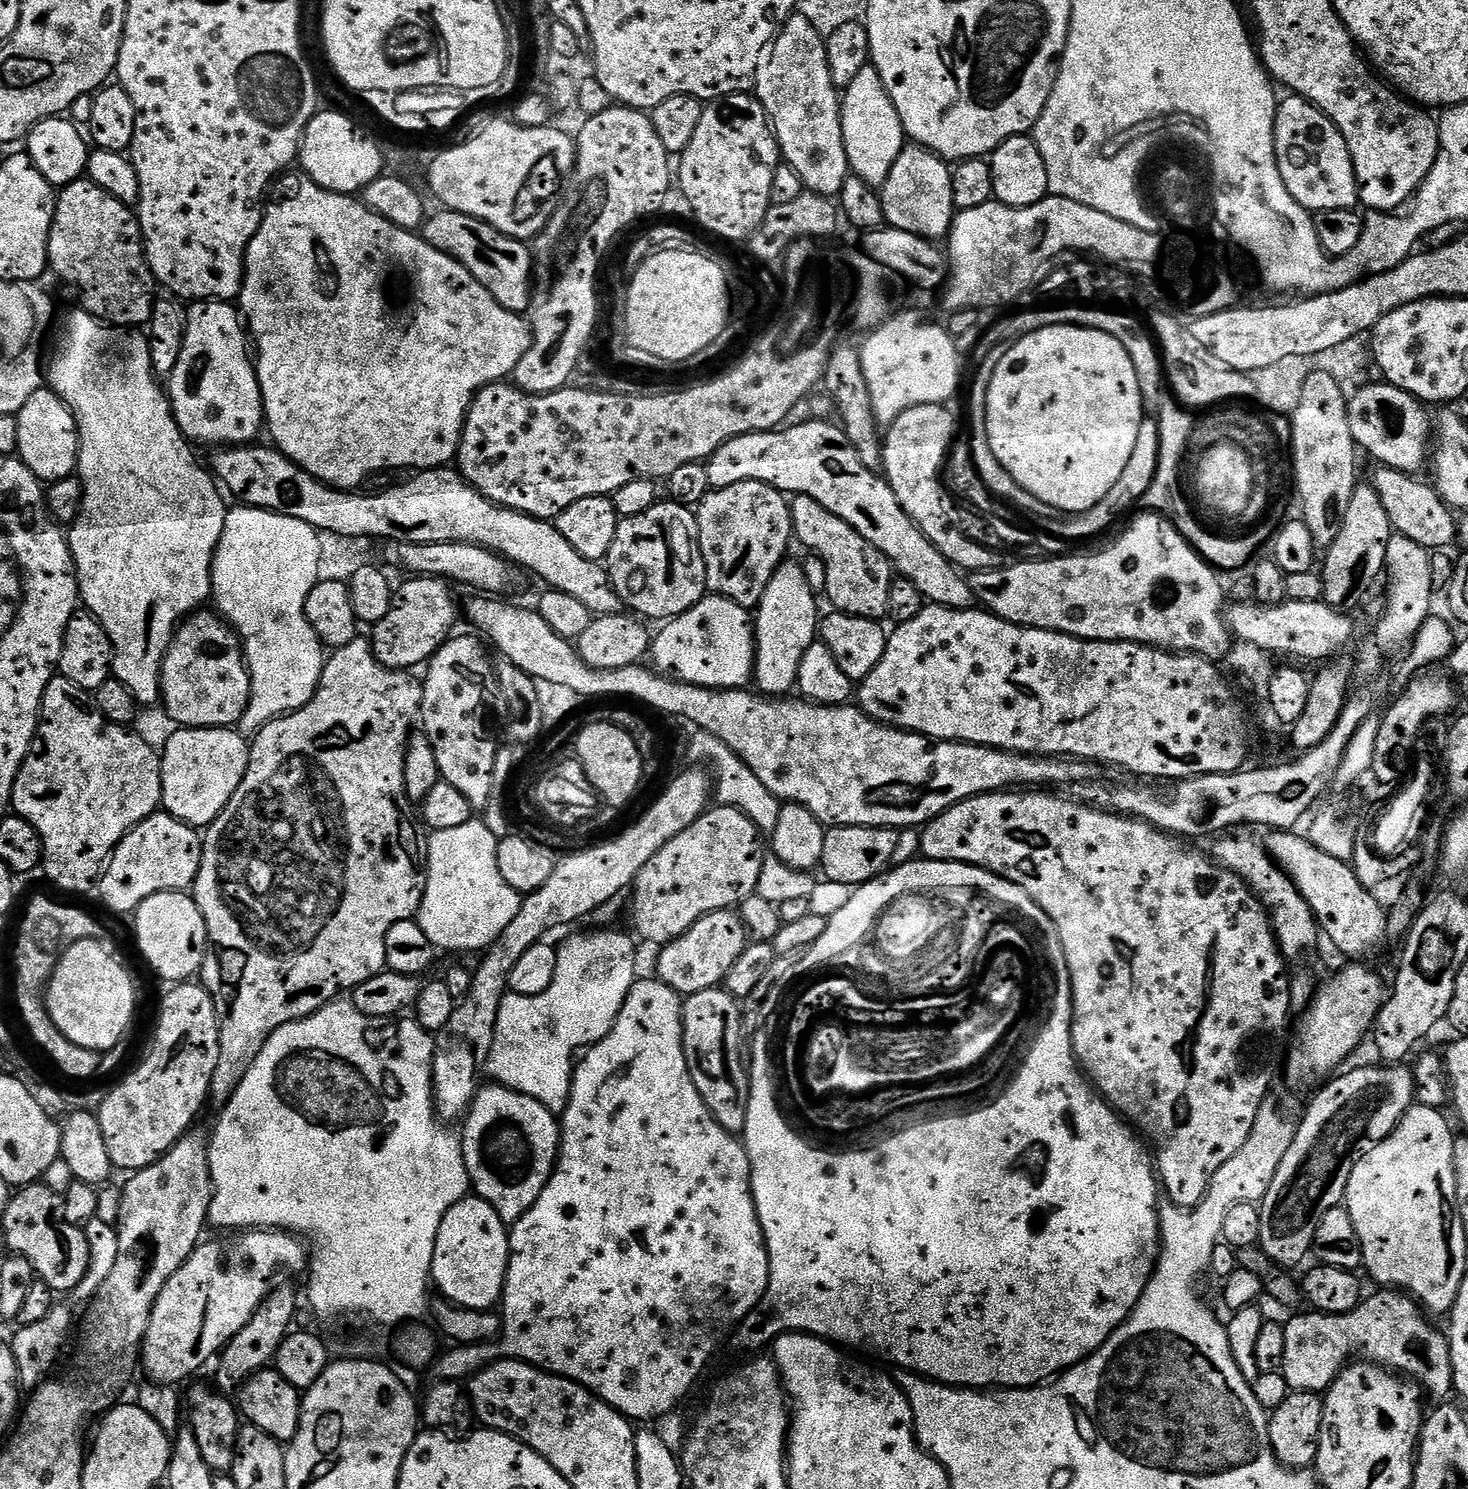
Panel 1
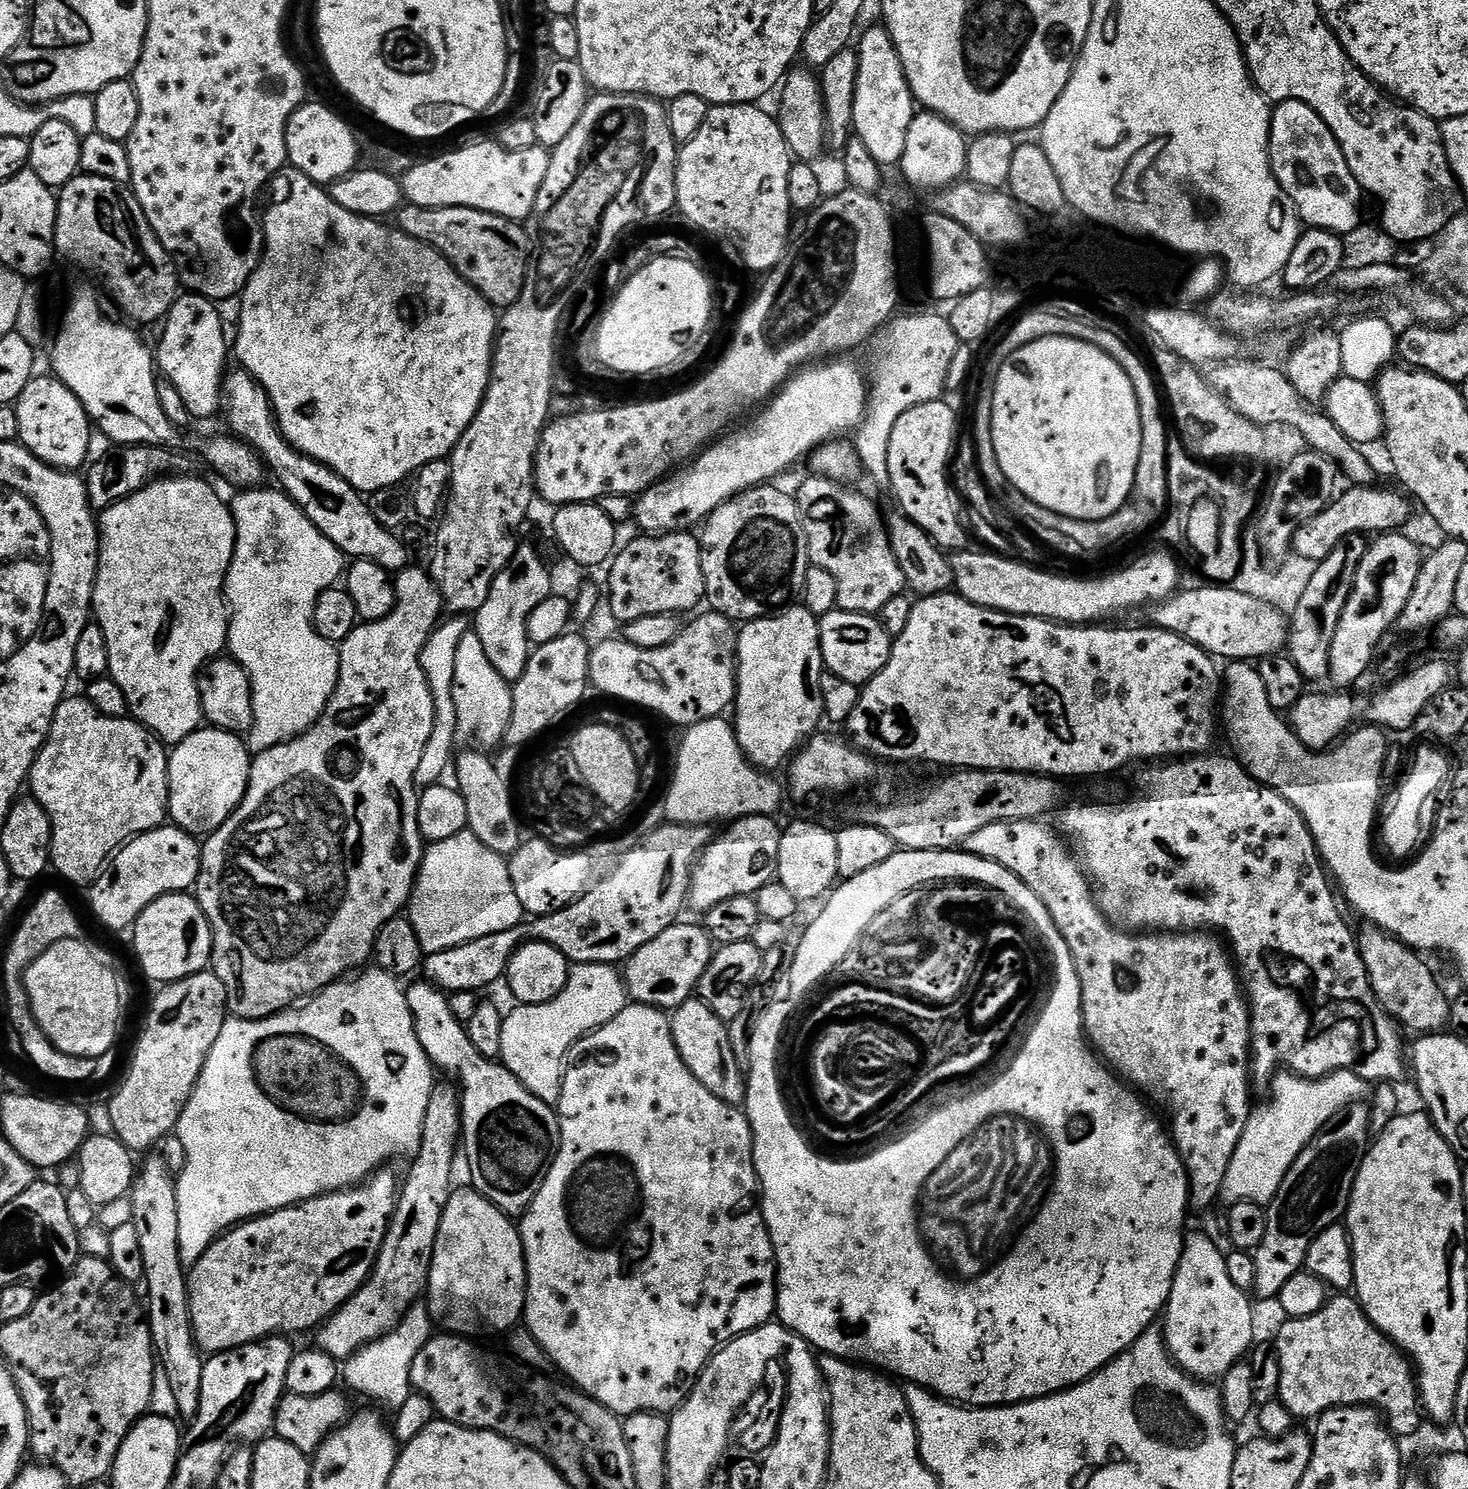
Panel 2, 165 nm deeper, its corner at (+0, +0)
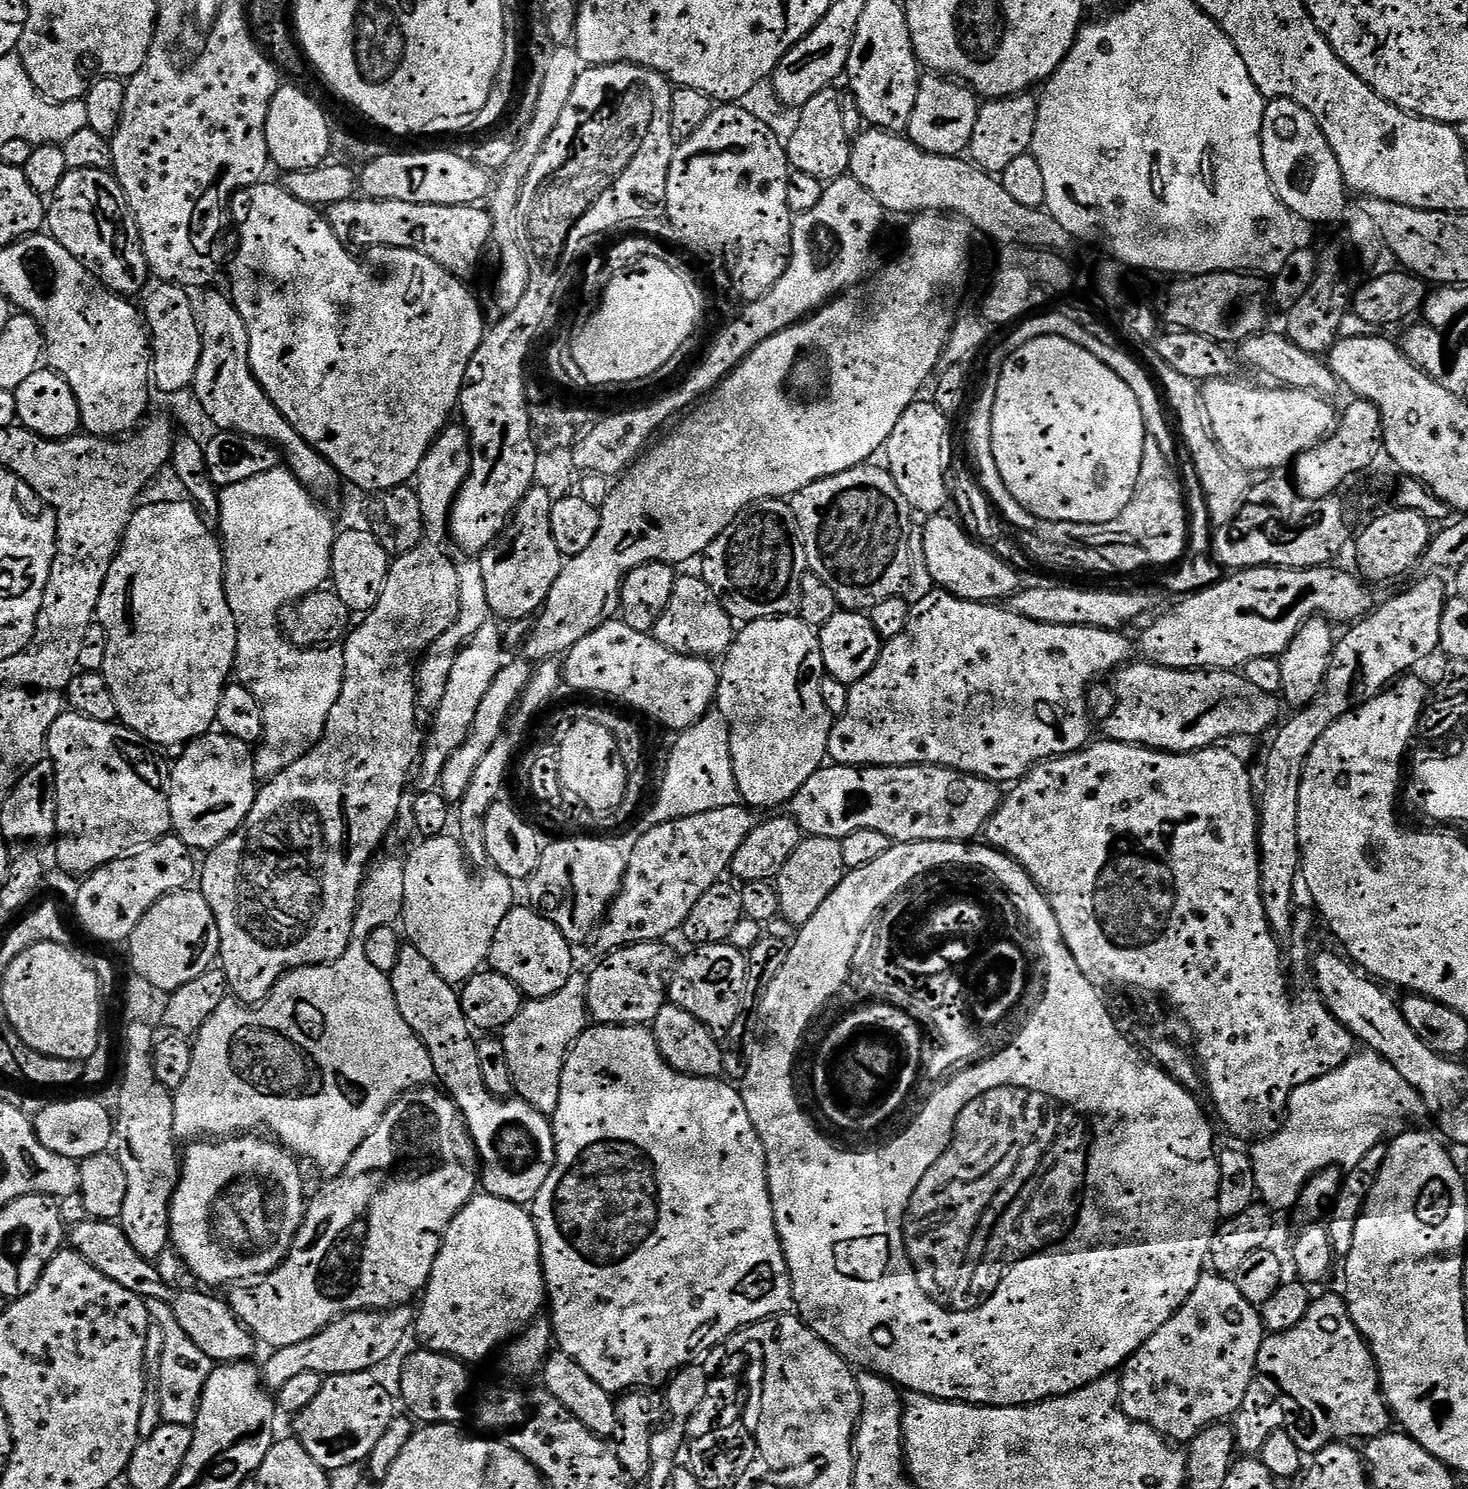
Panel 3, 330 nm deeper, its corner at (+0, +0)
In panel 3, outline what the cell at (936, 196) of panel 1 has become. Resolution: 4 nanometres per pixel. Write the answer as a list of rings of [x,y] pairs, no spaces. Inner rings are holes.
[[[933,72],[921,75],[906,134],[919,148],[943,156],[960,156],[967,149],[977,121],[980,100],[968,85]]]

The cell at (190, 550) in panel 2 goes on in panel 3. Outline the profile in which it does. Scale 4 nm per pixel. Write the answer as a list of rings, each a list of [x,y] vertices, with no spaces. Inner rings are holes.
[[[188,498],[164,500],[161,504],[148,504],[145,508],[144,505],[137,507],[130,518],[128,529],[124,531],[124,538],[120,541],[120,551],[116,553],[114,562],[110,566],[110,574],[106,574],[106,582],[102,586],[102,594],[98,598],[96,607],[96,620],[106,630],[108,645],[103,674],[110,686],[110,694],[114,694],[119,723],[134,730],[149,745],[157,744],[160,748],[176,748],[175,750],[183,749],[192,741],[199,740],[200,737],[207,736],[213,731],[218,714],[218,702],[222,702],[222,694],[228,687],[236,667],[238,645],[234,614],[226,602],[224,589],[224,550],[217,533],[208,528],[192,500]]]

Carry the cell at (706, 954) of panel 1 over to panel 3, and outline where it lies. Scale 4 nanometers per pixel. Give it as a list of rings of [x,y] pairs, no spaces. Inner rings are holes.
[[[660,942],[651,944],[629,944],[627,948],[617,948],[609,952],[604,960],[592,973],[587,973],[588,982],[588,1015],[597,1025],[602,1024],[635,1024],[637,1026],[651,1025],[652,1019],[662,1010],[668,1000],[668,982],[674,967],[672,952]]]

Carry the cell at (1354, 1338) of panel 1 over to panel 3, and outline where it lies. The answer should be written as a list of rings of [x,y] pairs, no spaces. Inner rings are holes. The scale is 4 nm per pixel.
[[[1317,1295],[1310,1310],[1306,1310],[1306,1318],[1302,1318],[1302,1322],[1294,1326],[1294,1330],[1265,1335],[1258,1350],[1256,1366],[1259,1375],[1274,1378],[1274,1382],[1282,1386],[1289,1401],[1295,1407],[1297,1404],[1313,1424],[1312,1432],[1295,1433],[1296,1444],[1301,1453],[1315,1454],[1333,1442],[1355,1441],[1355,1436],[1382,1436],[1393,1427],[1394,1417],[1388,1411],[1388,1401],[1384,1399],[1384,1393],[1380,1390],[1380,1372],[1376,1368],[1376,1359],[1372,1357],[1372,1350],[1358,1326],[1354,1326],[1348,1313],[1348,1301],[1343,1295]]]

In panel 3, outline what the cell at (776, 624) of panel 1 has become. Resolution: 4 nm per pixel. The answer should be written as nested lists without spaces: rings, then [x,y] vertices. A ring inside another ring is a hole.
[[[799,615],[749,620],[735,633],[718,668],[720,685],[716,688],[715,707],[726,718],[730,733],[730,754],[734,778],[741,801],[753,810],[787,805],[802,782],[828,760],[828,743],[834,718],[822,702],[820,679],[826,675],[822,646],[817,629],[800,620]]]

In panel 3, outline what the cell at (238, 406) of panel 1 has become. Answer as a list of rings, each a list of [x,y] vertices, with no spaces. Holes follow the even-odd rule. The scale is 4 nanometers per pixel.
[[[161,283],[152,293],[147,293],[148,301],[142,304],[142,315],[146,321],[150,337],[152,357],[151,379],[164,392],[180,392],[191,389],[198,362],[202,358],[202,338],[197,309],[192,309],[189,289],[179,284]]]

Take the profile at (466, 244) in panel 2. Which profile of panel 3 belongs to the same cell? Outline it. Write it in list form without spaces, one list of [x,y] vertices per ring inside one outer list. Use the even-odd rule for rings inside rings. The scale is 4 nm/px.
[[[352,197],[346,202],[331,204],[326,219],[335,236],[349,248],[401,248],[424,252],[454,276],[468,278],[480,264],[484,247],[490,244],[492,235],[491,211],[475,204],[419,204],[398,202],[394,198],[373,200]]]

